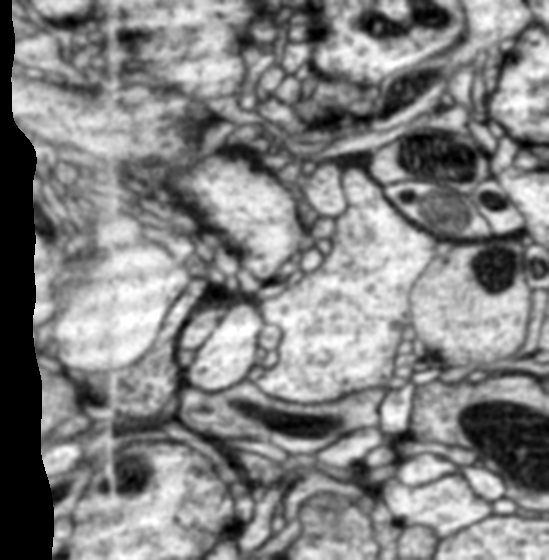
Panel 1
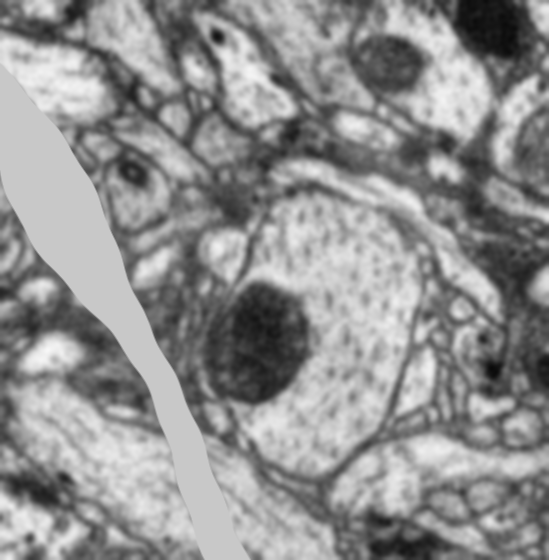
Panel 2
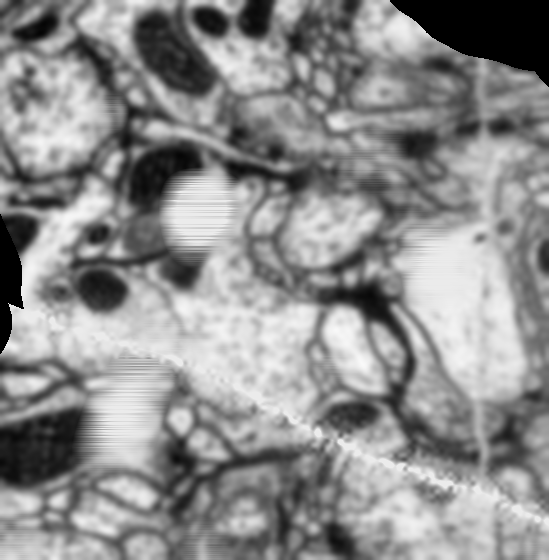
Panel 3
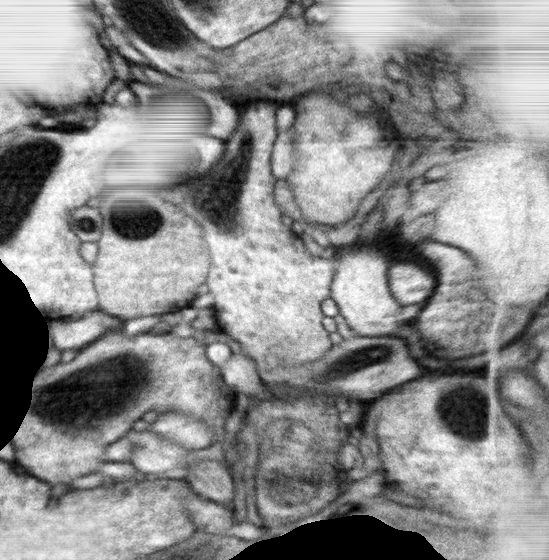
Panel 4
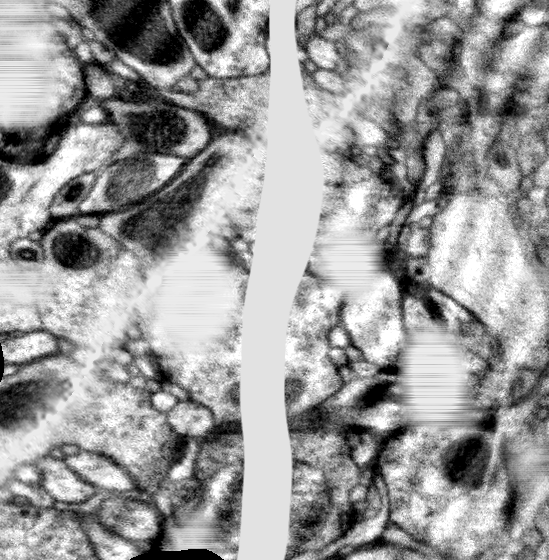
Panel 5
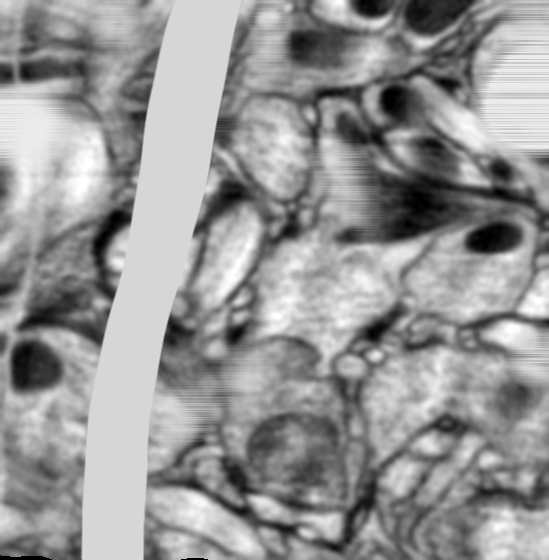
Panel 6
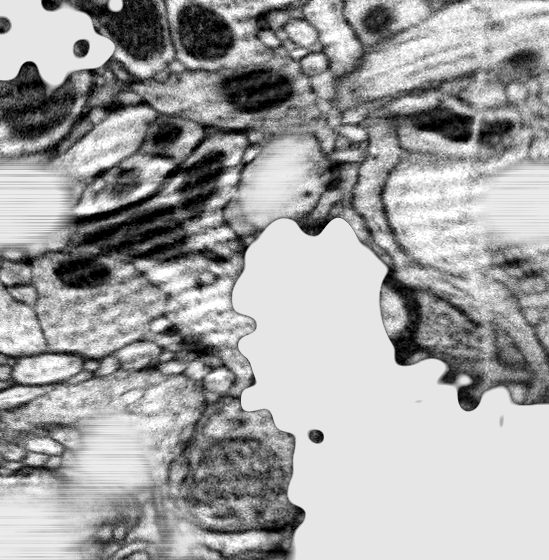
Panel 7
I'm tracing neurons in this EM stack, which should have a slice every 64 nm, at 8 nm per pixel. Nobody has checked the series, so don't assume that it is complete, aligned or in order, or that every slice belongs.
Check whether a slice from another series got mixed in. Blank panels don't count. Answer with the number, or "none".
2

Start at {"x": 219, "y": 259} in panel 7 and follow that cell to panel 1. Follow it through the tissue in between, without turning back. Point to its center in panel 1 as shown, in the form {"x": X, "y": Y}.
{"x": 343, "y": 325}

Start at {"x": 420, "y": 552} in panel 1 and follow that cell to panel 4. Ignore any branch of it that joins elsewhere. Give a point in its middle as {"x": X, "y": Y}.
{"x": 213, "y": 481}

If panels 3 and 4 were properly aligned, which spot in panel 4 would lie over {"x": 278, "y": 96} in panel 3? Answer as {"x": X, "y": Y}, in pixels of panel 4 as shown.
{"x": 269, "y": 28}

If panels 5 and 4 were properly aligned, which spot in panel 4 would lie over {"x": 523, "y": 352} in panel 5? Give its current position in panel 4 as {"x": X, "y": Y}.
{"x": 519, "y": 292}

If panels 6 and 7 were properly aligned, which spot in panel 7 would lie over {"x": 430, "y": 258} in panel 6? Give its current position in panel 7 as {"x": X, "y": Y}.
{"x": 142, "y": 284}

